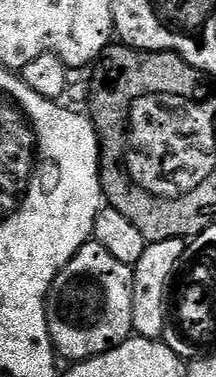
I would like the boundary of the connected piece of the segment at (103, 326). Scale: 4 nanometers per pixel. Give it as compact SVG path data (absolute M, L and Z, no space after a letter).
M87 240L79 247L72 260L54 277L48 297L44 300L44 316L53 348L61 360L93 359L109 347L129 338L132 331L131 307L134 285L133 268L111 256L96 240Z

